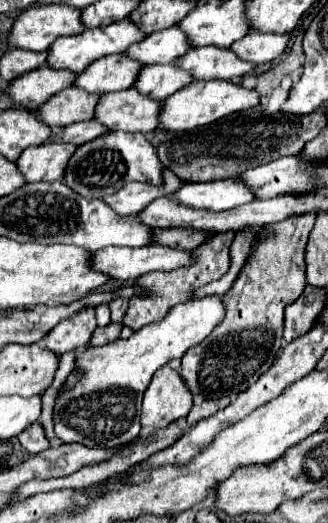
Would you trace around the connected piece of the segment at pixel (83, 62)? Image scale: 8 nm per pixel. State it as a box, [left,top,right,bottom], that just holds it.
[48,18,146,74]

